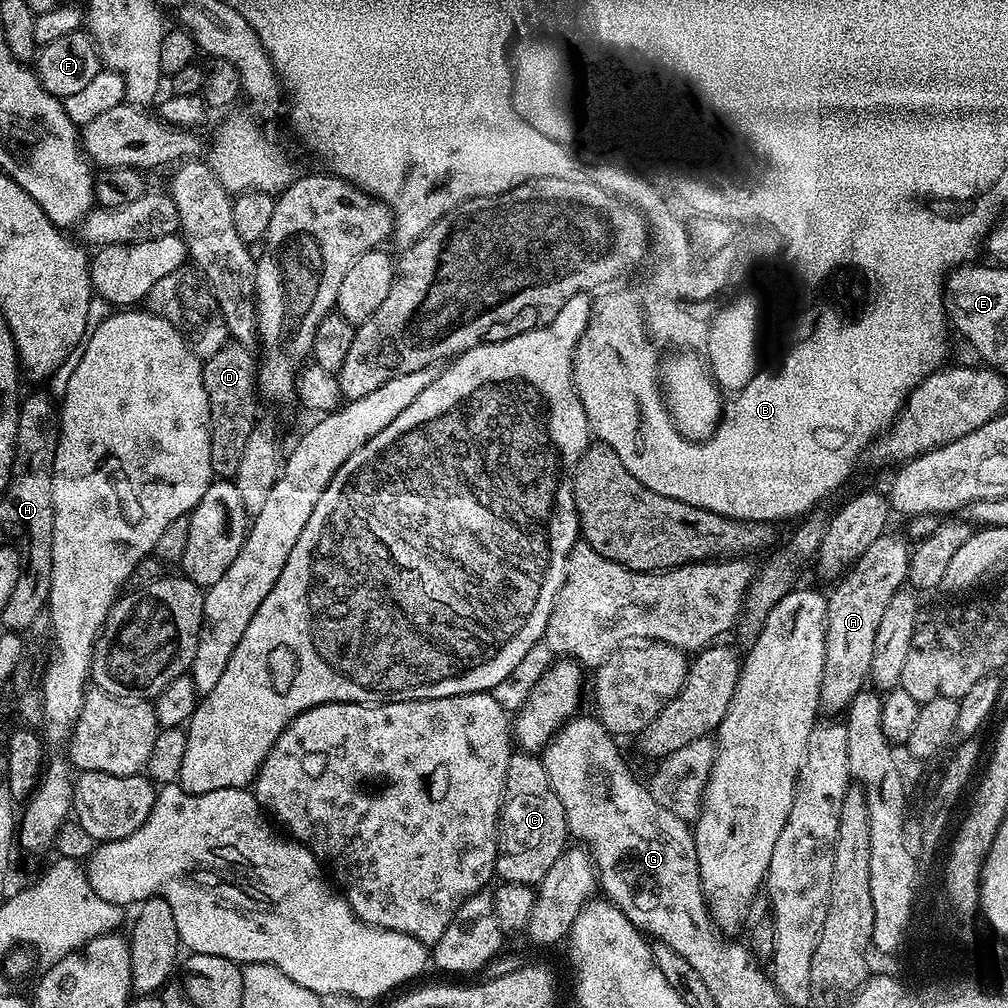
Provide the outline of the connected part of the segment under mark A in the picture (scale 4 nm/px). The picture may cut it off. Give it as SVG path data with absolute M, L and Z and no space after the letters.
M885 530L870 547L863 552L856 563L843 573L844 581L827 597L828 625L824 628L824 665L822 666L822 686L820 687L820 706L826 713L847 709L851 700L865 687L869 679L870 658L874 658L874 638L878 634L878 625L886 605L894 594L905 587L908 579L908 561L910 544L903 535Z

